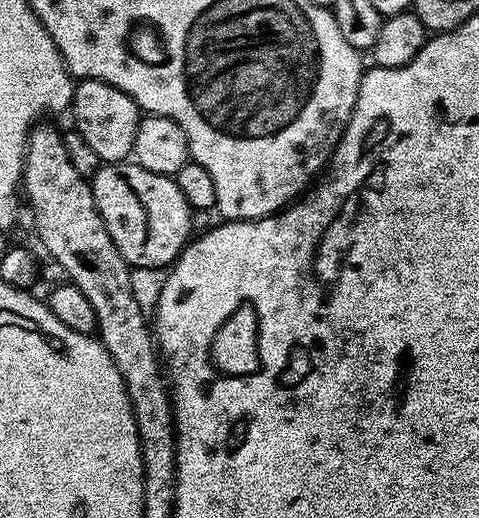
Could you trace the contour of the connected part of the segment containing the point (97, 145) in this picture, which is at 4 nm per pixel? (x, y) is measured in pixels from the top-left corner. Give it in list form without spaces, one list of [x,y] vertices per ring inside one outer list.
[[[94,78],[78,81],[73,87],[72,125],[91,144],[95,156],[101,158],[102,163],[117,164],[128,159],[133,153],[135,132],[143,117],[142,111],[119,88]]]

